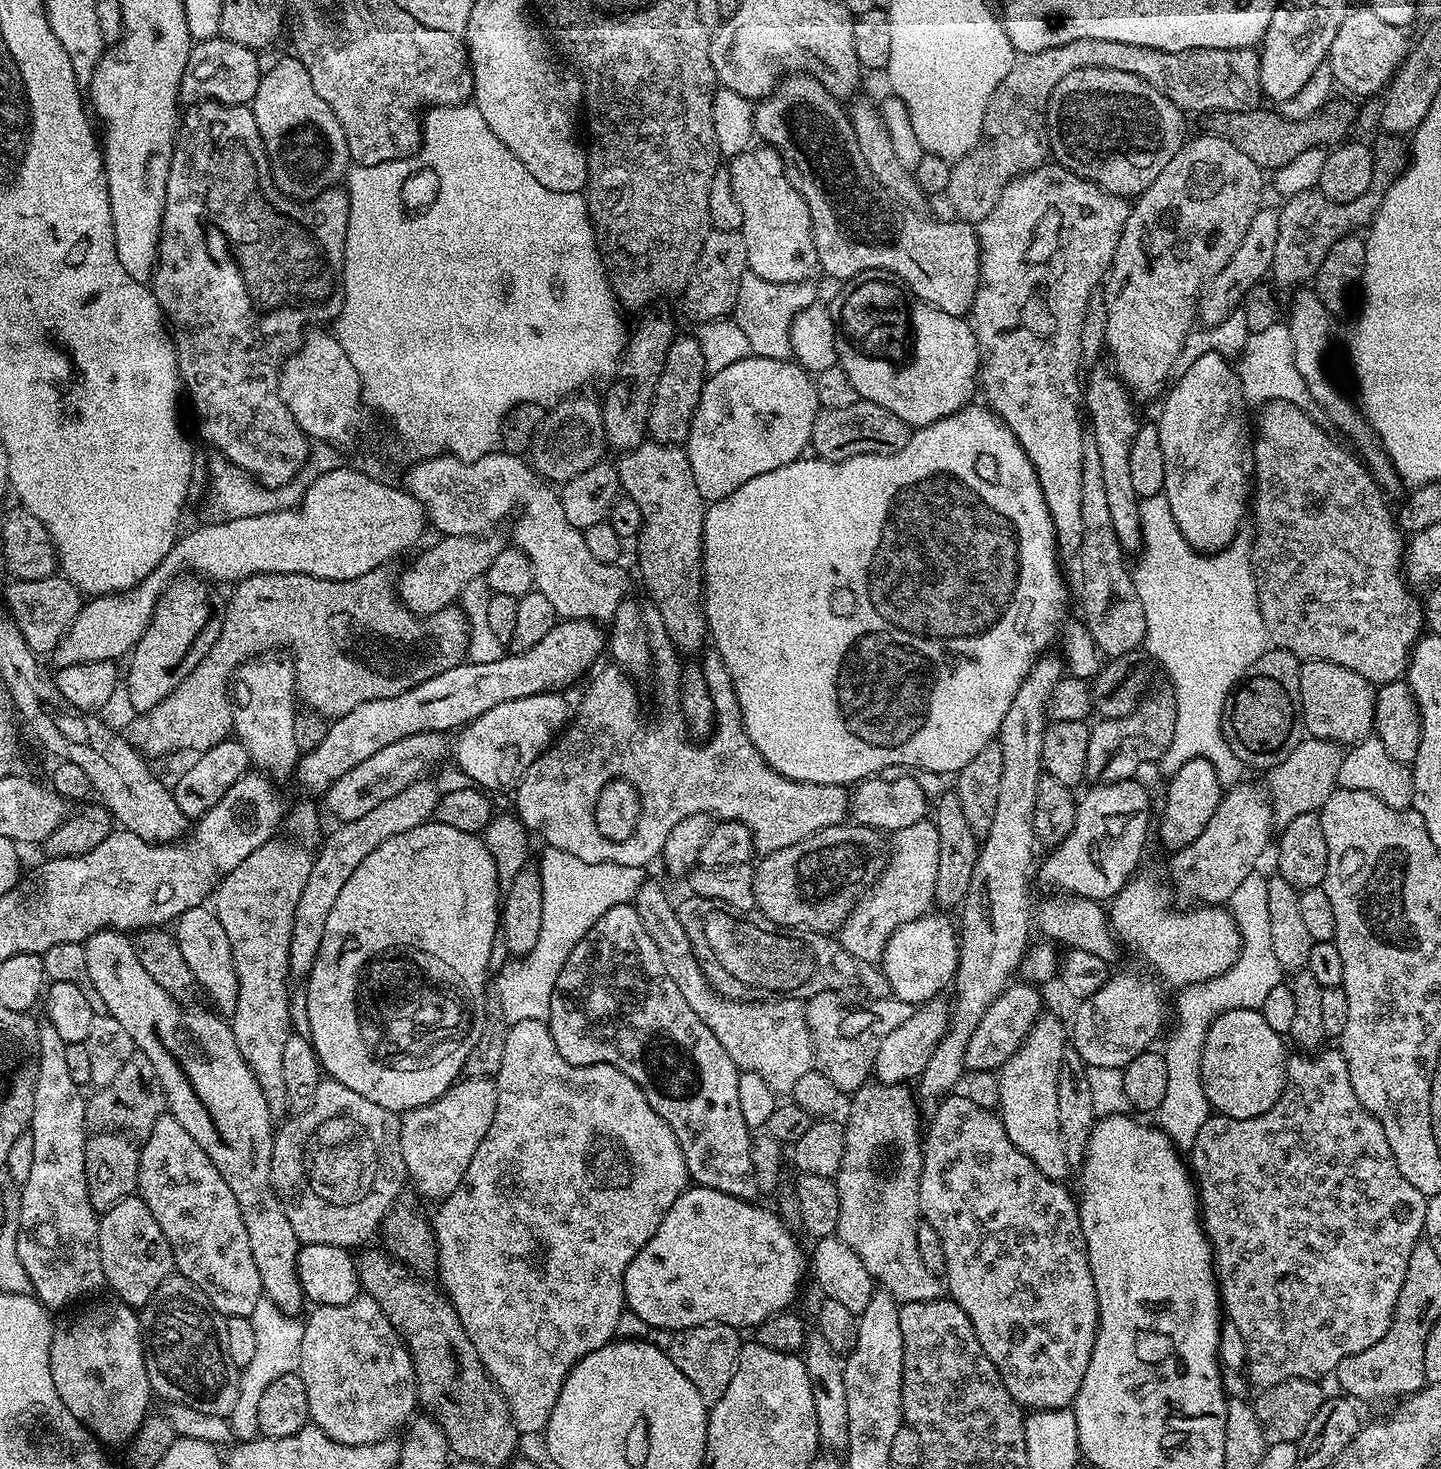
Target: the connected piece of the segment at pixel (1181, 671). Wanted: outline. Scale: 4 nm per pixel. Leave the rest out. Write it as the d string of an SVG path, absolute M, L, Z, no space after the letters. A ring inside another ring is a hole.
M1164 495L1145 496L1140 502L1140 525L1144 543L1139 549L1140 561L1131 569L1132 581L1138 594L1150 601L1150 644L1152 656L1160 660L1162 667L1172 679L1170 691L1176 698L1176 721L1174 738L1170 746L1162 753L1158 761L1164 778L1170 778L1186 762L1202 758L1214 766L1218 782L1222 786L1239 784L1245 779L1246 766L1230 750L1222 734L1222 714L1236 683L1244 676L1244 671L1262 654L1268 651L1270 641L1268 631L1262 622L1258 606L1256 581L1252 575L1252 541L1251 535L1237 534L1228 547L1211 554L1201 554L1188 544L1179 532L1178 523L1170 510L1170 502Z

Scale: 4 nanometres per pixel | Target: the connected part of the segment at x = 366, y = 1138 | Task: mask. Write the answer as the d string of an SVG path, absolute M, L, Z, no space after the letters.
M331 1078L321 1079L320 1085L318 1086L318 1090L314 1090L314 1098L312 1099L312 1104L305 1110L305 1112L293 1115L291 1117L293 1120L285 1119L283 1123L284 1125L277 1127L275 1129L273 1138L272 1138L272 1185L274 1186L274 1190L276 1191L276 1196L280 1199L280 1205L282 1206L282 1210L286 1210L286 1218L290 1218L290 1226L294 1226L294 1230L296 1231L296 1237L301 1242L301 1245L305 1244L325 1244L326 1246L338 1246L339 1248L347 1248L349 1250L356 1250L361 1247L365 1242L363 1240L368 1240L372 1235L377 1235L378 1229L383 1225L385 1216L388 1215L390 1209L397 1203L396 1195L399 1194L400 1191L403 1190L404 1184L406 1188L406 1181L408 1180L408 1167L406 1166L406 1162L402 1158L402 1146L400 1145L400 1116L395 1112L391 1112L390 1110L386 1110L382 1106L377 1106L374 1102L369 1102L367 1098L362 1098L362 1094L354 1094L354 1090L350 1090L347 1086L342 1086L342 1082L338 1082L337 1080Z

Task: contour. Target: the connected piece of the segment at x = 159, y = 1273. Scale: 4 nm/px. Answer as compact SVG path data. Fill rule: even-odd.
M136 1194L122 1198L100 1216L98 1250L102 1254L104 1283L112 1287L111 1295L137 1310L148 1303L166 1277L173 1275L176 1266L162 1226L150 1214L150 1206Z

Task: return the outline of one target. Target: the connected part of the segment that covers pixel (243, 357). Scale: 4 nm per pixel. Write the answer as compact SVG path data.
M202 100L199 104L193 104L187 109L188 113L183 113L182 123L178 128L178 135L174 141L172 149L172 161L170 162L170 178L166 182L166 206L164 207L164 226L160 229L160 246L158 249L158 259L150 281L150 287L154 298L159 302L160 309L164 311L164 318L167 327L170 329L170 335L173 344L176 345L176 365L180 367L180 378L182 381L183 391L188 392L188 400L192 403L192 412L196 415L196 424L200 427L200 436L208 444L213 444L217 448L219 455L230 461L234 466L238 466L243 472L248 473L253 481L259 482L263 487L269 490L275 490L291 485L292 479L307 466L308 460L310 464L310 441L305 436L304 431L298 426L298 422L294 422L294 418L290 414L290 410L286 410L286 406L280 400L278 395L278 386L280 385L280 374L282 371L282 363L300 347L304 333L311 326L322 326L324 322L331 323L340 315L344 307L344 247L346 246L346 230L348 229L348 219L350 218L350 202L348 201L348 193L343 187L337 186L326 190L320 196L315 196L307 202L297 202L295 199L289 198L280 191L275 180L272 179L272 165L268 154L268 148L264 144L262 134L258 130L258 122L254 122L254 114L251 107L242 104L219 104L216 100Z

